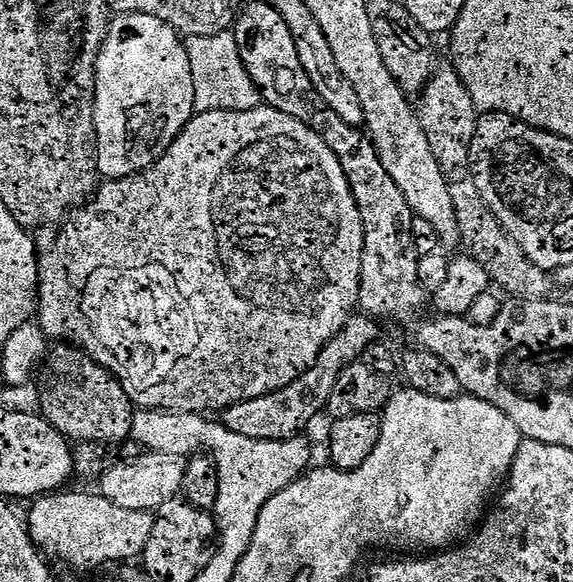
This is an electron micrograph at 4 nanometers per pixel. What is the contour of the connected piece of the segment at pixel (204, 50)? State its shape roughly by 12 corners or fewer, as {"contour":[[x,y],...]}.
{"contour":[[232,31],[186,43],[196,111],[260,102]]}

